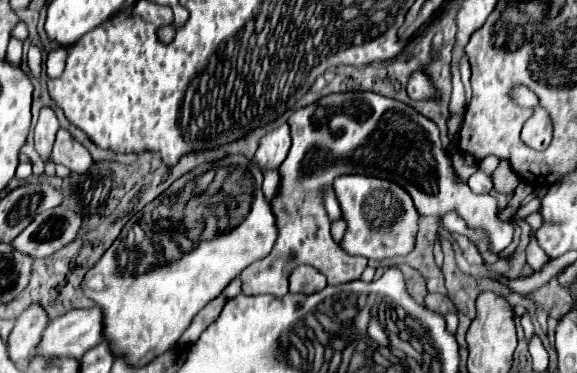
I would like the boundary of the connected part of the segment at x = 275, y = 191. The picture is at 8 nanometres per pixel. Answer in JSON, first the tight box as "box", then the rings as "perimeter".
{"box":[263,170,281,202],"perimeter":[[[265,170],[265,180],[263,180],[263,194],[267,198],[267,202],[271,202],[273,198],[279,196],[279,184],[281,184],[281,176],[279,170]]]}

